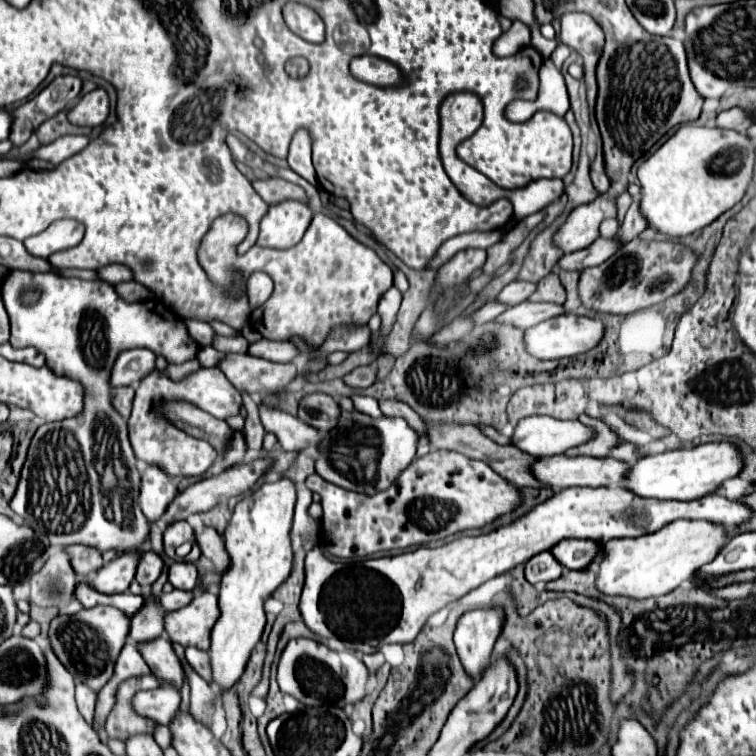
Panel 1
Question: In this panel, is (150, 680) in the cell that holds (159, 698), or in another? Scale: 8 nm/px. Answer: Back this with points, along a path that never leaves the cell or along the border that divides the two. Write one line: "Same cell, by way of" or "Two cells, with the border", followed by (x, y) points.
Two cells, with the border (157, 724), (155, 721), (143, 718), (141, 715), (135, 714), (134, 710), (131, 710), (131, 696), (134, 696), (135, 692), (158, 689), (162, 685)

